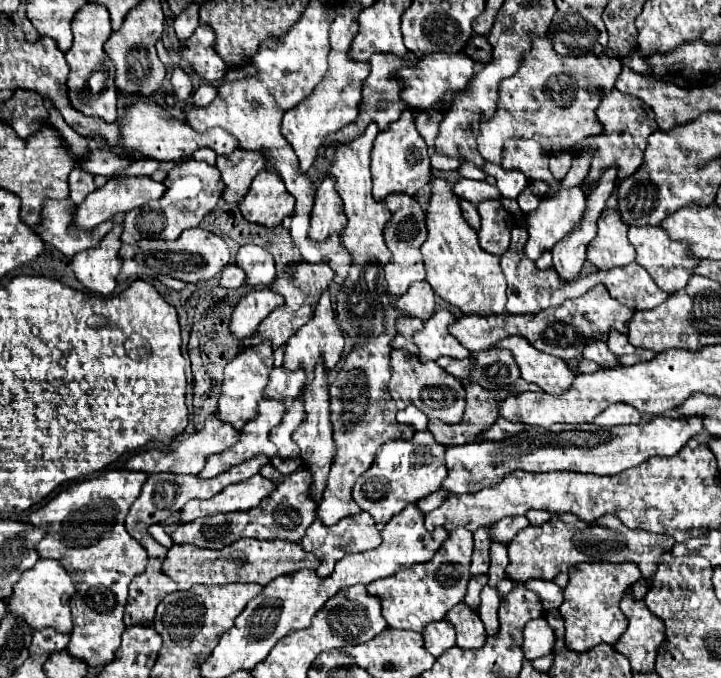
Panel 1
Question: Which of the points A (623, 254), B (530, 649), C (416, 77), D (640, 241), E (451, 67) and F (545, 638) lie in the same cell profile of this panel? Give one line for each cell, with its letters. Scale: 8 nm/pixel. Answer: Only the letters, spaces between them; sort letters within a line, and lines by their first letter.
A
B F
C E
D

